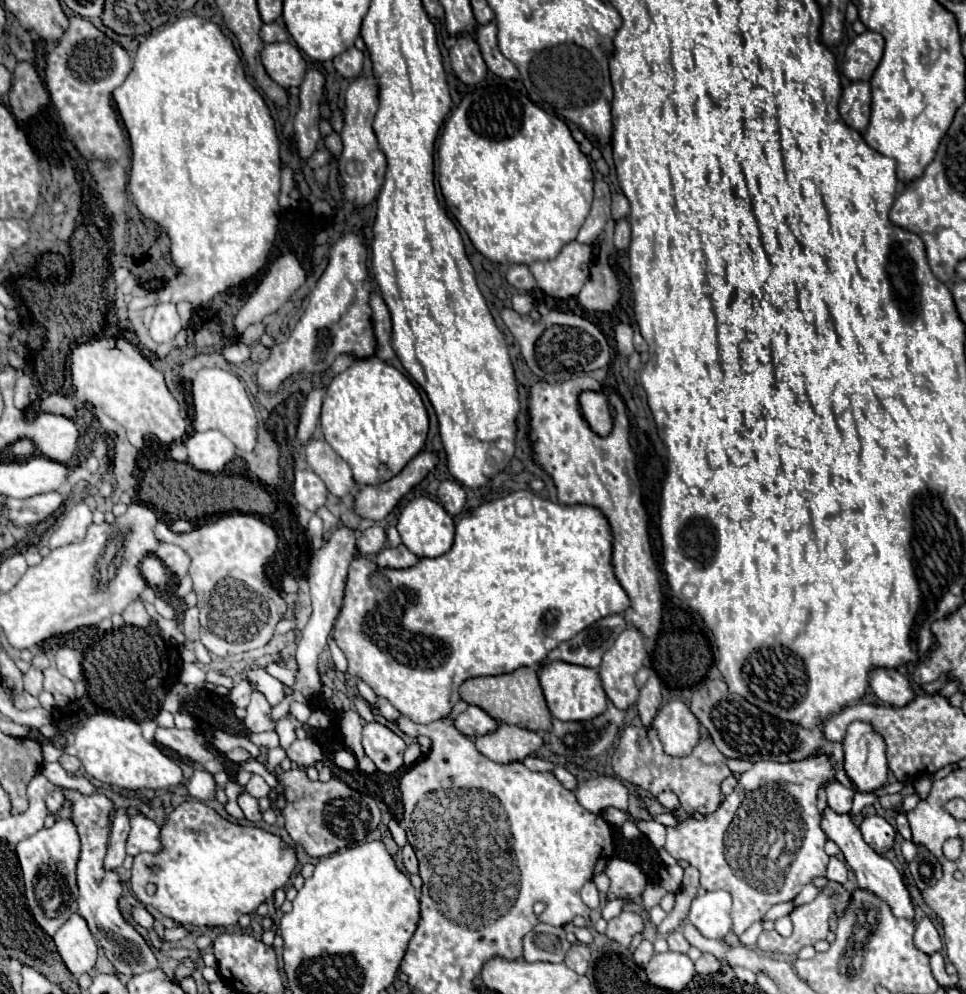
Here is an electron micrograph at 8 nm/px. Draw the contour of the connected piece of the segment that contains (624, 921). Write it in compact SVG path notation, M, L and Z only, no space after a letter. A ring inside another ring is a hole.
M622 912L620 916L616 916L616 918L612 918L608 922L606 936L610 940L622 944L622 946L628 946L630 940L632 940L632 936L638 934L638 932L642 932L642 928L644 928L644 920L638 914L634 914L634 912Z

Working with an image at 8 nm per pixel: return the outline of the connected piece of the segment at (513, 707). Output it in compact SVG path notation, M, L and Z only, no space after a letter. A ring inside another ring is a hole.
M518 668L512 674L502 676L484 676L484 678L470 678L460 686L460 696L466 704L474 704L488 712L494 720L502 724L516 724L520 728L532 732L548 732L550 730L550 710L546 706L538 674L532 668Z

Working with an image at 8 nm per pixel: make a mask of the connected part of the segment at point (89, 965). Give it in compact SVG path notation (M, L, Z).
M78 914L70 916L70 920L54 934L54 942L58 954L62 956L64 964L74 976L90 972L94 968L98 946L96 938L88 930L88 924L86 920L82 920L82 916Z

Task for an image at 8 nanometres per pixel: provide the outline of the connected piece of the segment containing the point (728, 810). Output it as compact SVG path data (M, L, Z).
M814 754L796 762L756 762L738 778L736 788L728 794L718 810L704 820L686 818L676 826L666 828L664 850L676 860L688 860L700 872L700 888L728 890L734 898L732 922L734 934L742 934L752 922L762 920L764 914L778 902L792 900L804 884L818 876L826 876L828 854L824 852L826 834L820 828L820 812L816 808L818 790L836 780L836 766L826 754Z

